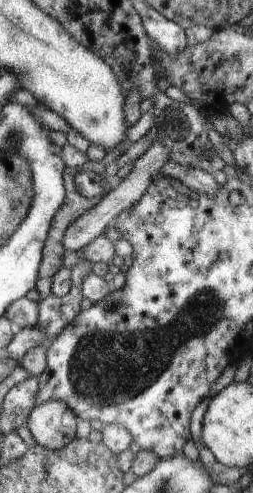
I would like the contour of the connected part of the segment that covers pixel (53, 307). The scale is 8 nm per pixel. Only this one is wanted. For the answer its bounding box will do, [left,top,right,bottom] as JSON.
[36,260,91,349]

